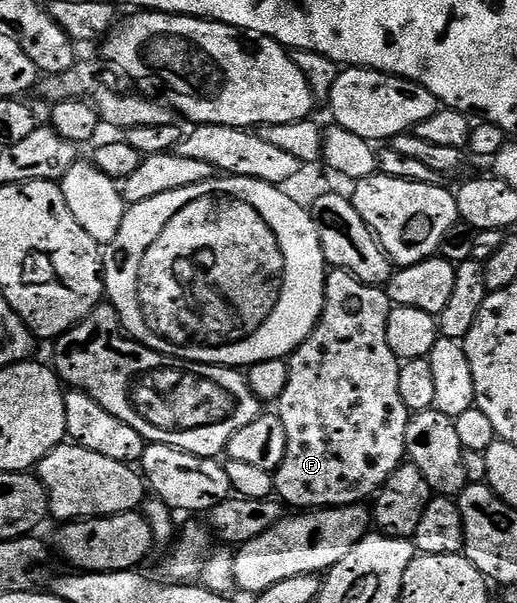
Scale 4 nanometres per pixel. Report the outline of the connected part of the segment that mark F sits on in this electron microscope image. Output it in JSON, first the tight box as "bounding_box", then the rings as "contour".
{"bounding_box":[273,269,411,509],"contour":[[[335,269],[328,274],[319,323],[309,338],[291,352],[287,365],[289,381],[277,401],[287,444],[285,457],[273,473],[275,495],[293,506],[290,508],[330,509],[366,504],[404,463],[405,429],[411,415],[405,409],[405,401],[401,401],[397,382],[401,360],[389,349],[387,322],[392,306],[383,287],[362,283],[348,271]]]}

